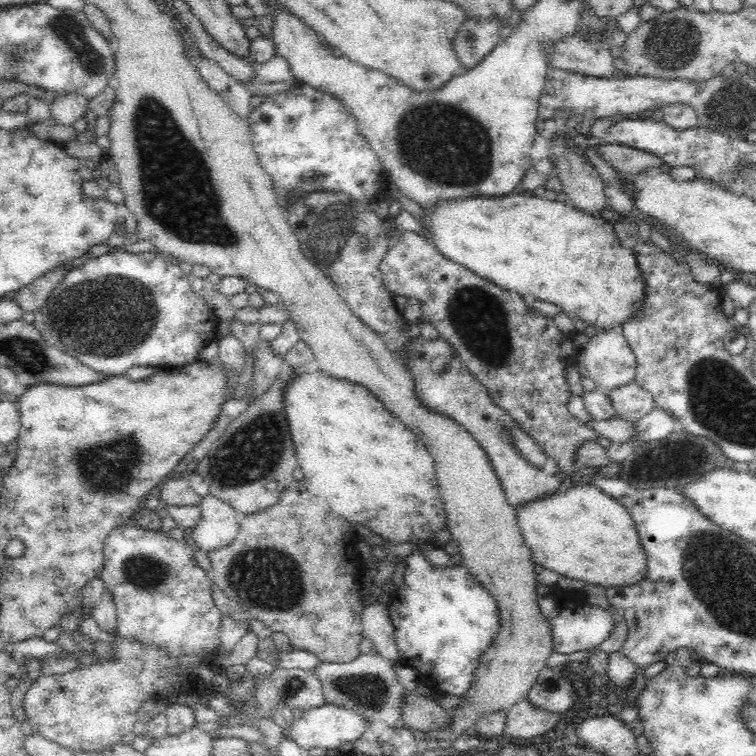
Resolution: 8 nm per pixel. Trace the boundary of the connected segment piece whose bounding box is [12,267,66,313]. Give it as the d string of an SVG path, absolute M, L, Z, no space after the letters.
M56 267L36 278L29 286L24 286L12 297L12 302L18 305L25 313L40 310L45 304L45 300L50 296L52 290L64 278L66 270L64 267Z

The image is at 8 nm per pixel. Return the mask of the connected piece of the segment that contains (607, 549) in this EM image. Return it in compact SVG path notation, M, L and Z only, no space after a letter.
M581 482L565 492L545 495L543 498L514 506L517 526L524 537L525 546L530 550L535 565L553 570L568 578L584 580L600 586L624 586L640 582L647 573L647 559L640 545L634 520L614 498L603 494L596 486Z

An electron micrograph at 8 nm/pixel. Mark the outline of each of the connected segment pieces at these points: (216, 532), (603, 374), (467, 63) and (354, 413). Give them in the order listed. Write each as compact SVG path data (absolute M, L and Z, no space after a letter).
M206 496L200 503L201 518L193 527L192 538L196 549L210 554L230 546L239 532L239 516L226 502Z
M621 325L602 329L588 338L588 344L581 353L587 376L600 389L607 392L633 382L636 359L624 338Z
M467 19L451 41L453 52L462 68L470 70L484 59L502 40L504 25L498 19L476 21Z
M318 370L317 372L308 373L306 371L294 374L284 390L282 390L282 410L286 413L286 422L292 443L294 443L294 452L296 453L297 466L300 466L302 472L306 474L304 478L304 486L316 494L316 496L324 496L328 500L328 505L334 508L334 512L338 516L344 518L348 523L358 523L367 527L374 534L381 536L383 540L390 540L394 544L399 542L413 542L417 544L418 540L430 540L433 543L434 535L441 529L447 527L447 515L445 514L445 506L441 500L438 482L434 468L434 459L428 452L424 441L416 435L416 433L408 428L398 417L394 416L383 404L368 390L365 386L354 382L334 378L325 372Z

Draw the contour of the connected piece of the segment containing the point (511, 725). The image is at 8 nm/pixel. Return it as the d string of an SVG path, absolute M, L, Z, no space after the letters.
M528 698L513 704L506 711L506 722L502 734L516 738L534 738L554 728L560 720L560 713L533 707Z

